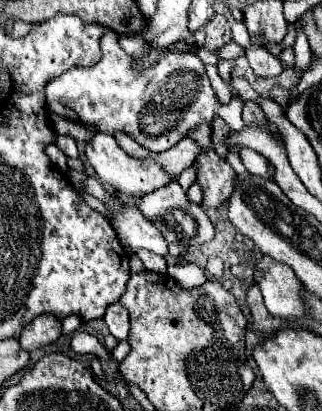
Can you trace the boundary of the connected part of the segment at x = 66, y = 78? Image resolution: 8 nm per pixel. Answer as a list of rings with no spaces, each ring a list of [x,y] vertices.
[[[109,30],[101,36],[101,52],[103,56],[93,68],[81,68],[77,76],[65,72],[47,84],[47,108],[51,112],[83,126],[95,126],[97,132],[125,132],[151,152],[173,148],[199,124],[211,126],[215,116],[221,116],[231,130],[245,126],[241,118],[243,100],[219,104],[199,56],[169,52],[139,72],[135,70],[135,58],[119,46],[119,34]]]

